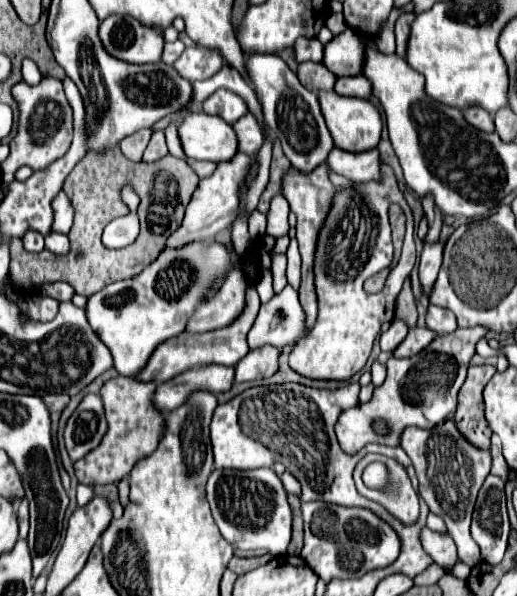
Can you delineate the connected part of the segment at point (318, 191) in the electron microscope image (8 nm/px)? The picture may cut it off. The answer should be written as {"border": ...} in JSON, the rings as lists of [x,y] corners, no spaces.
{"border":[[[323,163],[309,175],[303,175],[297,169],[291,169],[283,179],[283,195],[289,201],[291,211],[297,215],[297,241],[299,241],[299,251],[303,259],[303,267],[301,267],[303,281],[299,289],[299,299],[307,313],[307,327],[311,329],[317,319],[317,293],[313,287],[313,259],[317,251],[317,231],[321,231],[321,223],[325,223],[325,215],[329,213],[329,203],[333,203],[333,195],[337,195],[337,189],[329,181],[329,165]]]}

